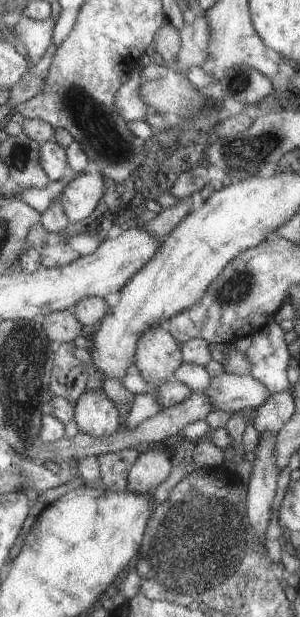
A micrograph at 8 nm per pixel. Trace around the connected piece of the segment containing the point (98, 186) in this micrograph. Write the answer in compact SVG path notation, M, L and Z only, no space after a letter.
M82 173L68 184L60 199L68 212L72 223L90 217L106 195L106 179L104 173Z

